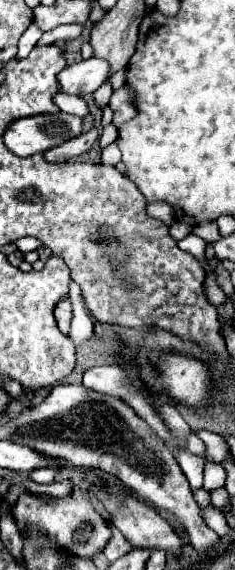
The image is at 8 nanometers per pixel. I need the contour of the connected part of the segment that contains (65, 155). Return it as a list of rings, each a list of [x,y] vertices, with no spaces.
[[[91,128],[87,134],[81,134],[79,138],[73,138],[69,142],[65,142],[63,146],[55,146],[53,150],[47,150],[45,152],[45,160],[53,162],[53,164],[67,162],[67,160],[71,160],[71,158],[87,152],[91,148],[91,144],[97,140],[97,136],[99,136],[97,130]]]

